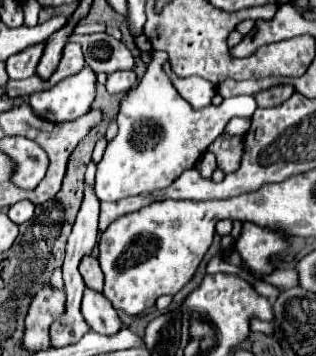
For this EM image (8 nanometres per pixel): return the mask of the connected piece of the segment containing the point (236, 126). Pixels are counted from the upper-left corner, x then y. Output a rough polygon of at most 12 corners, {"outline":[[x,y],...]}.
{"outline":[[232,118],[226,132],[244,136],[250,126],[250,118]]}

